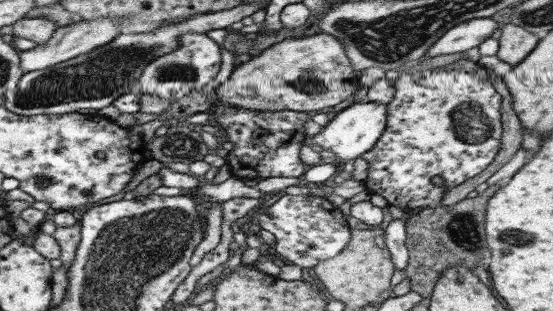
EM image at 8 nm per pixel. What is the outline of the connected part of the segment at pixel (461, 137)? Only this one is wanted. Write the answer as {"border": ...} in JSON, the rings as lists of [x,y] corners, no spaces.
{"border":[[[481,66],[480,70],[476,70],[476,72],[462,72],[462,70],[456,69],[444,71],[436,68],[432,70],[424,69],[410,75],[408,72],[402,72],[402,70],[400,70],[400,74],[393,82],[394,95],[392,95],[392,99],[387,102],[388,108],[386,110],[386,126],[384,127],[384,131],[382,131],[378,140],[376,140],[374,146],[372,146],[368,152],[364,152],[363,156],[358,156],[363,158],[368,164],[367,176],[362,181],[362,184],[370,195],[376,194],[381,196],[386,199],[388,206],[396,206],[396,208],[400,208],[400,211],[404,212],[411,212],[417,208],[431,210],[433,207],[440,206],[440,201],[444,196],[444,191],[442,191],[440,184],[438,184],[438,182],[432,182],[434,176],[436,176],[436,178],[442,178],[442,186],[446,186],[446,188],[450,189],[458,186],[458,184],[462,184],[464,180],[472,178],[472,176],[479,172],[482,172],[482,170],[492,162],[499,149],[502,128],[500,126],[500,113],[498,112],[500,108],[500,94],[492,87],[488,75],[489,73]]]}

